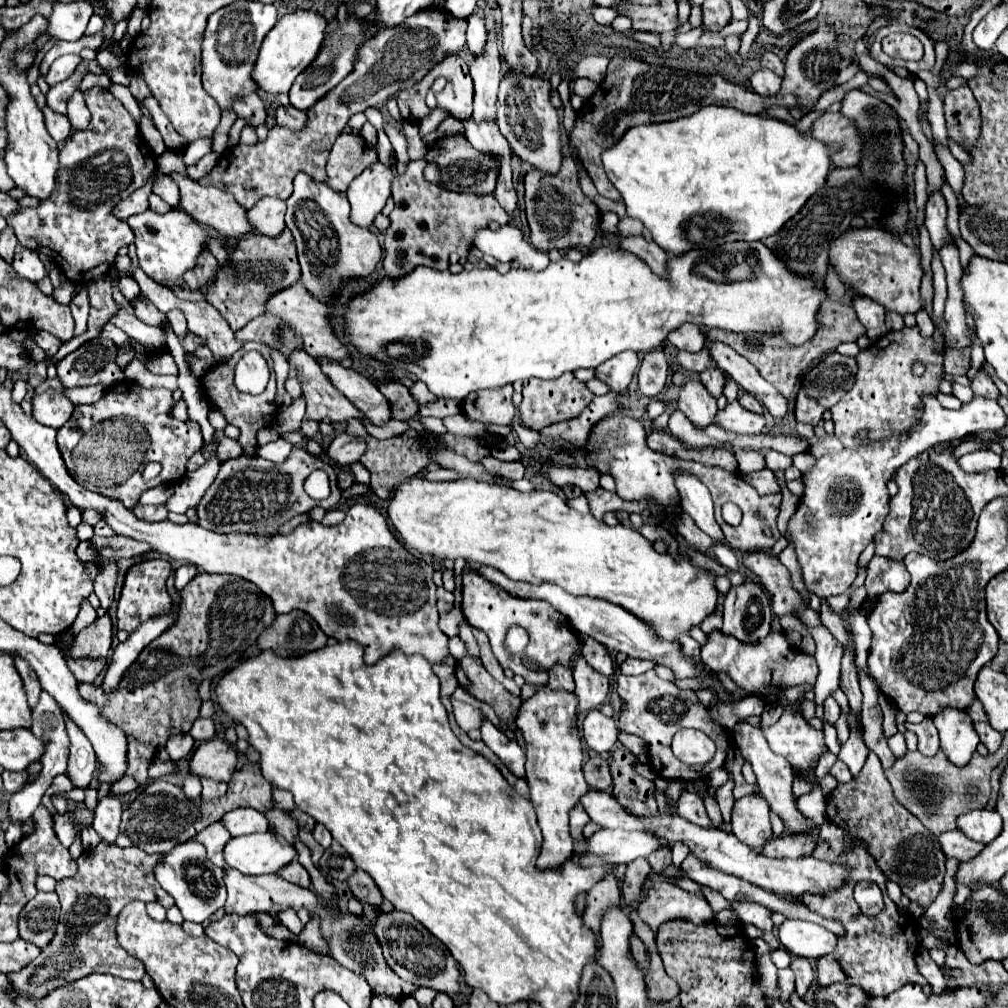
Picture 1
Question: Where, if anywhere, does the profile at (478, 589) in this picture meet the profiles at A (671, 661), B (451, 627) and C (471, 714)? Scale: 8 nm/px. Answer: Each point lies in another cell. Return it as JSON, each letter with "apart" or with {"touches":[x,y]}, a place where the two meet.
{"A":{"touches":[531,598]},"B":{"touches":[462,614]},"C":"apart"}

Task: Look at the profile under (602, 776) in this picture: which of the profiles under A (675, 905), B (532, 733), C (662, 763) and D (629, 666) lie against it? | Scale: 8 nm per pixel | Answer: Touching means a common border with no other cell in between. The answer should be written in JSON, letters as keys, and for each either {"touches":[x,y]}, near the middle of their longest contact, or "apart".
{"A":"apart","B":{"touches":[583,774]},"C":"apart","D":"apart"}

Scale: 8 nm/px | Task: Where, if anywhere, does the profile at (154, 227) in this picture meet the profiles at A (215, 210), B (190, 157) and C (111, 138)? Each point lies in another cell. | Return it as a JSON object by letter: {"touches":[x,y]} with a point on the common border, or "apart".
{"A":{"touches":[194,219]},"B":"apart","C":{"touches":[130,230]}}

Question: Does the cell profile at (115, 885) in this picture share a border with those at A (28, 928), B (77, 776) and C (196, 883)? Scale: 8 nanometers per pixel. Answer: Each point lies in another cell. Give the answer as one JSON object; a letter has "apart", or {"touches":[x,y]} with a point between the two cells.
{"A":{"touches":[58,918]},"B":"apart","C":{"touches":[158,882]}}

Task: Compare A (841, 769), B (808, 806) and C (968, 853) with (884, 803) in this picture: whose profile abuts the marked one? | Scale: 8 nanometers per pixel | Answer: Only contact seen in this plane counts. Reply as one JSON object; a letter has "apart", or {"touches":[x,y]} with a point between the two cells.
{"A":{"touches":[847,782]},"B":{"touches":[825,810]},"C":{"touches":[941,847]}}

